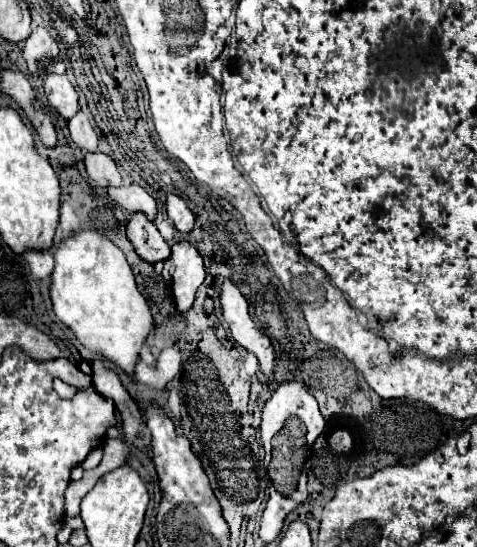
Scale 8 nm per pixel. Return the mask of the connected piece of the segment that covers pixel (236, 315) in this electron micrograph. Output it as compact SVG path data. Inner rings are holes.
M227 278L221 284L221 312L225 322L231 328L231 336L249 352L253 352L261 364L261 370L267 378L273 376L273 360L275 350L271 346L271 340L257 330L255 322L249 316L249 306L245 296L239 292L239 288Z

